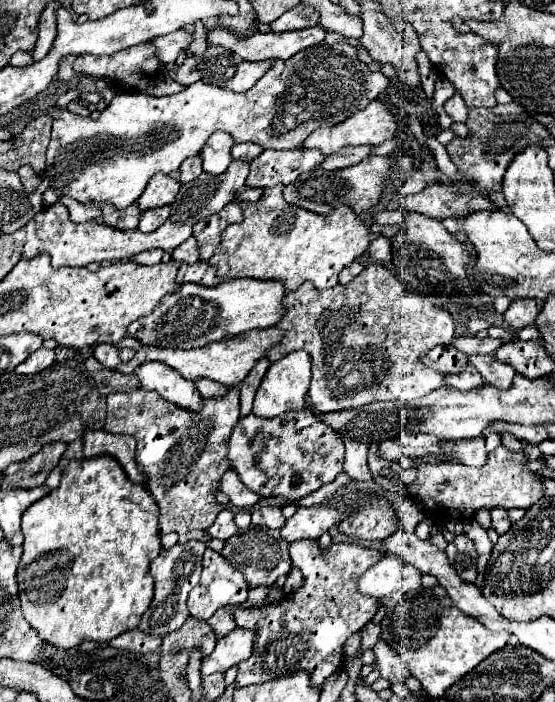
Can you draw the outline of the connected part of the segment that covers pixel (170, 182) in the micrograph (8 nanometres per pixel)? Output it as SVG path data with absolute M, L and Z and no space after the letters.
M158 174L158 176L150 178L150 184L142 192L142 196L138 198L138 206L142 210L152 210L152 208L158 208L158 206L172 204L176 200L178 190L180 190L178 180L170 178L168 174Z

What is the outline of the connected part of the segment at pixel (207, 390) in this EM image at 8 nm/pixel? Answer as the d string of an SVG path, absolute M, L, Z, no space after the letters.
M198 380L194 382L196 388L202 392L204 398L212 398L212 396L222 396L224 392L228 392L228 388L224 388L222 384L214 384L210 380Z

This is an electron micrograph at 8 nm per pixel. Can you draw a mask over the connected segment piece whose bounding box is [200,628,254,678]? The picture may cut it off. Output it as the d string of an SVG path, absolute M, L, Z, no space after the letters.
M236 628L234 632L218 640L214 652L202 660L200 676L204 678L214 672L226 672L228 668L246 660L252 652L252 646L254 646L254 632Z

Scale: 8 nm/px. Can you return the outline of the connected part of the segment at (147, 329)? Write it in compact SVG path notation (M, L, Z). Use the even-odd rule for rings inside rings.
M234 278L224 280L218 286L206 288L200 284L184 284L178 292L166 294L154 308L152 314L140 316L134 320L128 328L128 334L136 340L140 340L146 346L158 346L158 348L196 348L202 344L210 344L214 340L224 340L254 328L270 328L276 324L276 320L282 318L282 296L284 296L282 282L266 282L266 280L250 280L250 278Z

